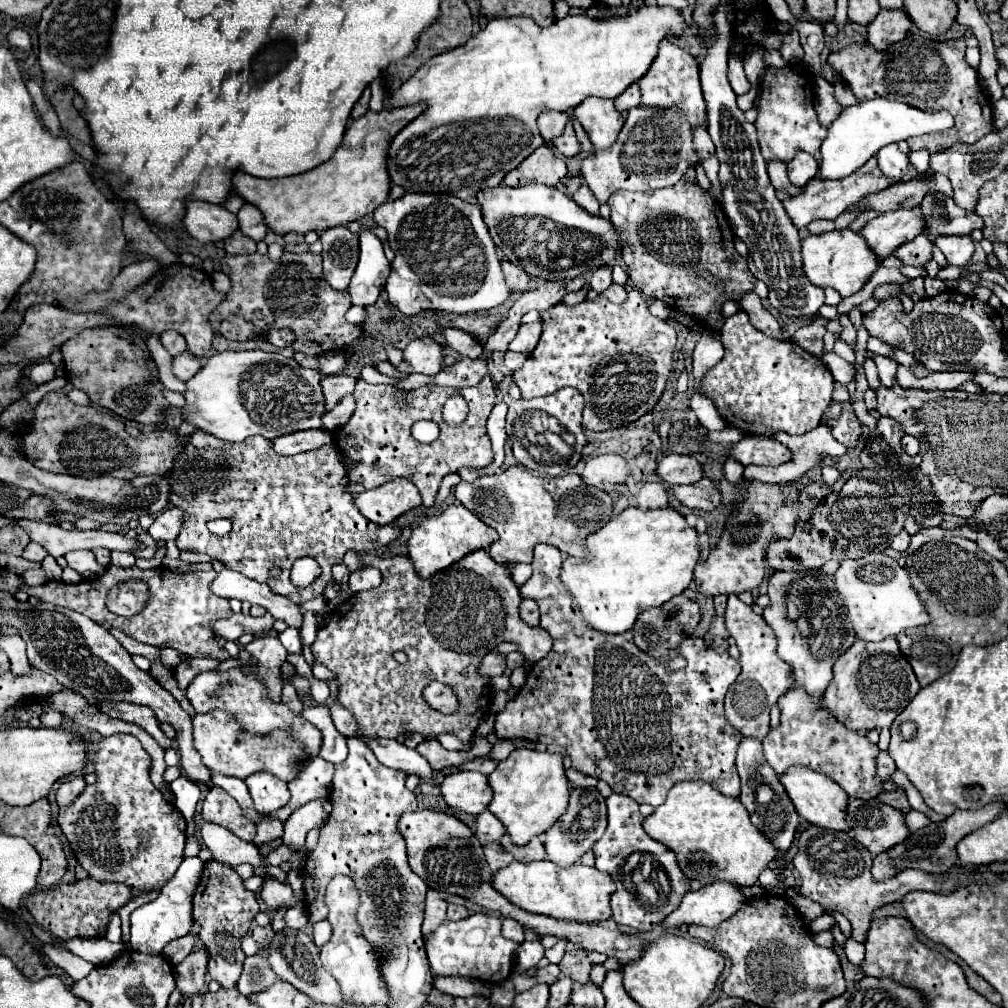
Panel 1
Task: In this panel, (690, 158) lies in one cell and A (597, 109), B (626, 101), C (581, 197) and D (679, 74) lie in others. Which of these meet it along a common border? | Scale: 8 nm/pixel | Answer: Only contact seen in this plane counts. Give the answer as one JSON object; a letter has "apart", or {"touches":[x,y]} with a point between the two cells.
{"A":{"touches":[616,137]},"B":{"touches":[632,107]},"C":{"touches":[592,193]},"D":{"touches":[672,107]}}

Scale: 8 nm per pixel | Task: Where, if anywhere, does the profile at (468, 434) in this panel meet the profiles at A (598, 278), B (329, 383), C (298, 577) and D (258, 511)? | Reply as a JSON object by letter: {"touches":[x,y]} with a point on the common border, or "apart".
{"A":"apart","B":{"touches":[354,386]},"C":"apart","D":{"touches":[347,475]}}

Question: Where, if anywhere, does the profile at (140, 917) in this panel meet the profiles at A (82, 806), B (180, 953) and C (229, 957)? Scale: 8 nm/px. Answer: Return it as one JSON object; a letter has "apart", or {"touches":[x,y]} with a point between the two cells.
{"A":{"touches":[173,874]},"B":{"touches":[175,939]},"C":{"touches":[193,894]}}

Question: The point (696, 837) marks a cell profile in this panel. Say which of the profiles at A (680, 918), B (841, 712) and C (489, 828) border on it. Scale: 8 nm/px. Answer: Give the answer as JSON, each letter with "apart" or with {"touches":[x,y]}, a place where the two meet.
{"A":{"touches":[723,881]},"B":"apart","C":"apart"}

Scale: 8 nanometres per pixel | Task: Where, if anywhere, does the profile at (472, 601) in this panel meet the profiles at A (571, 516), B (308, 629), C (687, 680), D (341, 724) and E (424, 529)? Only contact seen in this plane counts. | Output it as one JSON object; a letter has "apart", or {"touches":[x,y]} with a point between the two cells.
{"A":{"touches":[495,560]},"B":{"touches":[312,643]},"C":{"touches":[552,644]},"D":{"touches":[350,712]},"E":{"touches":[442,569]}}

